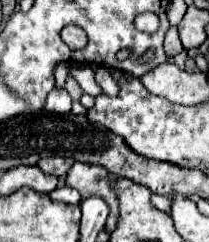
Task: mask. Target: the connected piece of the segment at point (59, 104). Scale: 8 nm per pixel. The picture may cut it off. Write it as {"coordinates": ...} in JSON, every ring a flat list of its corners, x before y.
{"coordinates":[[54,88,48,98,46,98,46,104,44,104,44,110,46,112,52,112,52,114,66,114,70,112,70,106,72,106,72,98,70,94,62,88]]}

